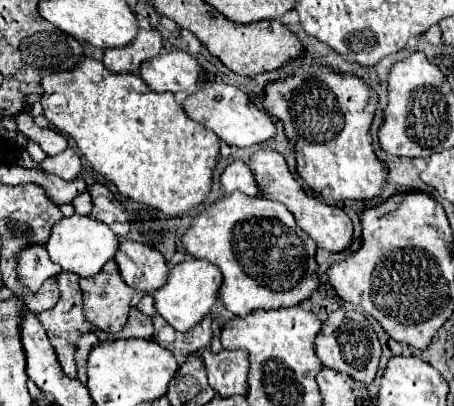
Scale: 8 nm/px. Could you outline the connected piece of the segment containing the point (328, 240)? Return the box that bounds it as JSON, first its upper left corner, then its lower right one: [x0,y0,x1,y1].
[249,149,353,251]

